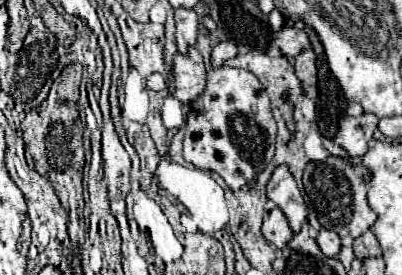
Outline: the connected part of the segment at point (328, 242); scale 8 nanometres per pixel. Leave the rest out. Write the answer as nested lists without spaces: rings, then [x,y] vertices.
[[[322,228],[322,230],[318,232],[316,242],[318,242],[320,250],[322,250],[326,256],[330,256],[330,258],[334,258],[334,256],[338,254],[338,250],[340,250],[340,236],[338,236],[334,230]]]

